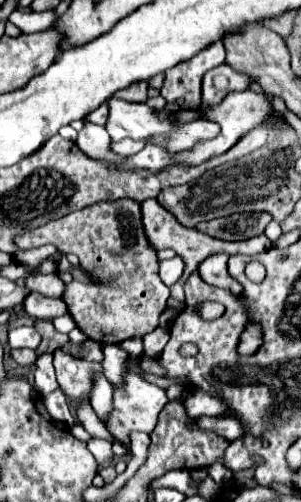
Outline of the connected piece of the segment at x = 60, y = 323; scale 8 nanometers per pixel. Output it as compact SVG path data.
M69 314L57 317L52 320L54 327L60 333L68 334L73 328L76 327L75 322Z

